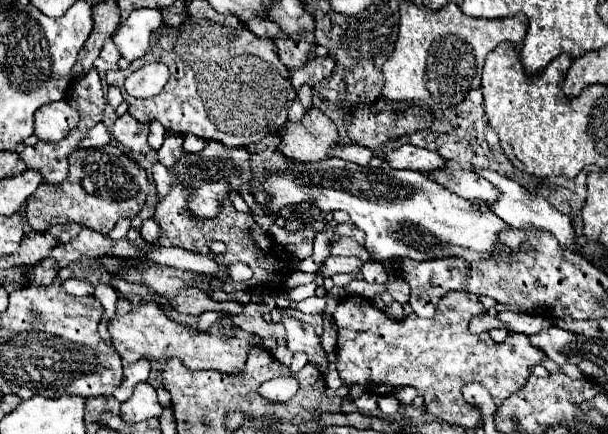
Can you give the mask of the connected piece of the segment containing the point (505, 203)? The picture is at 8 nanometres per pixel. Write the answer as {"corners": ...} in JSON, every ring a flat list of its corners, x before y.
{"corners":[[474,169,474,173,476,173,478,177,490,181,490,183,494,183,494,187,498,189,498,193,500,193,500,195,498,195,498,203,492,205,492,211,494,211,500,219,504,219,508,225,512,225,512,227,536,227,536,229,546,229,546,231,550,231,550,233,554,233,554,235,558,237,560,245,576,249,576,245,574,245,574,231,572,231,572,225,570,225,570,217,558,213,544,197,538,197,538,195,528,193,522,185,518,185,516,181,512,181,512,179,504,177,504,175,500,175,500,173,492,171,492,169]]}

